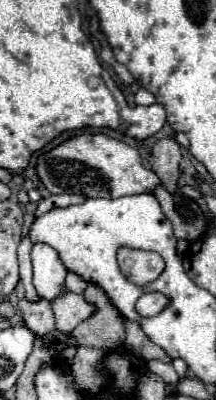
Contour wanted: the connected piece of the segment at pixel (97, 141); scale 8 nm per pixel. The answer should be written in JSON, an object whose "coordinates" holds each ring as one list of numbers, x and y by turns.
{"coordinates":[[89,131,71,137,49,153,43,153,37,161,37,173,49,193,75,193,103,199,153,193,161,185,161,179,143,167,137,149,113,137]]}

